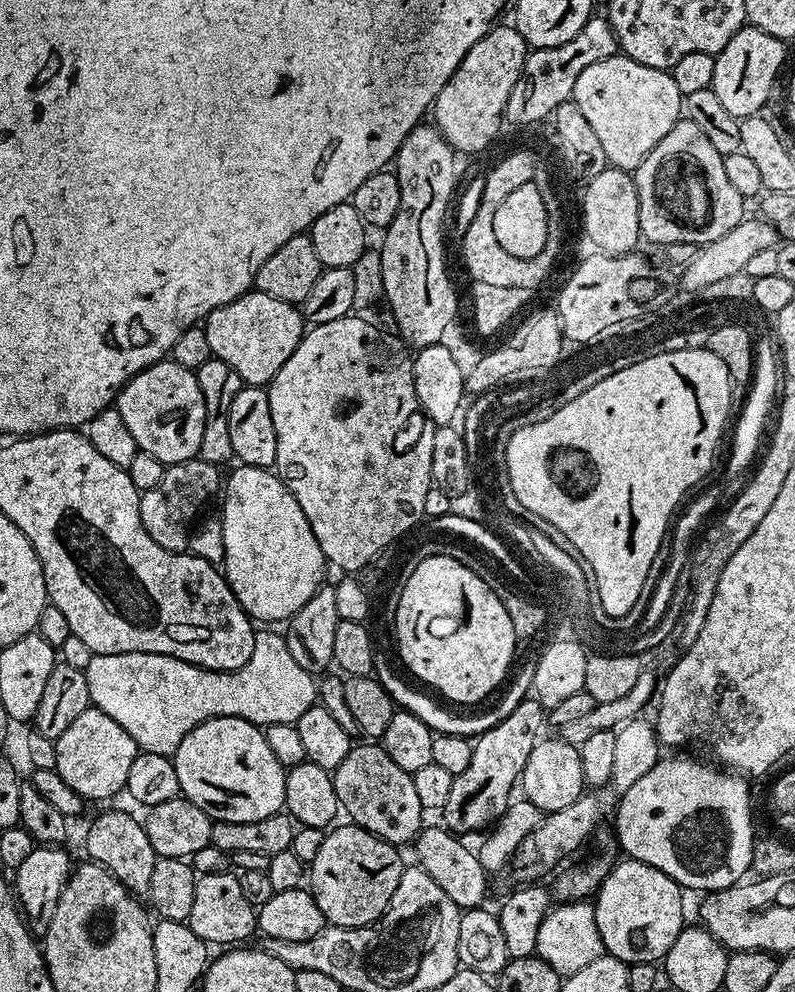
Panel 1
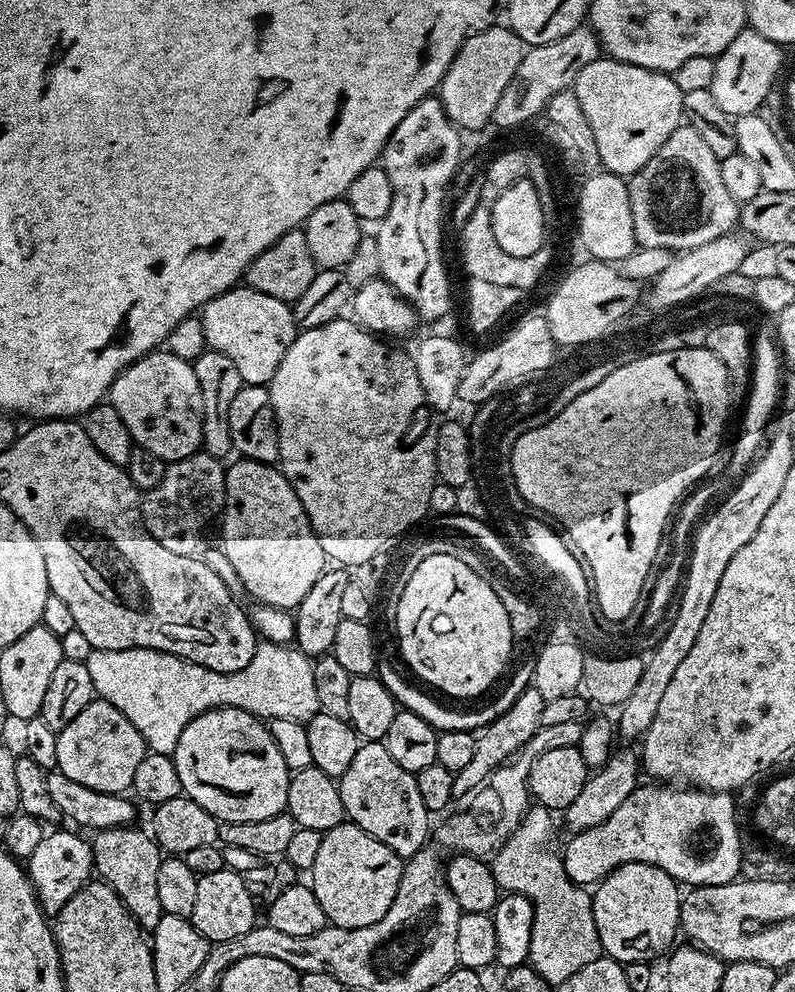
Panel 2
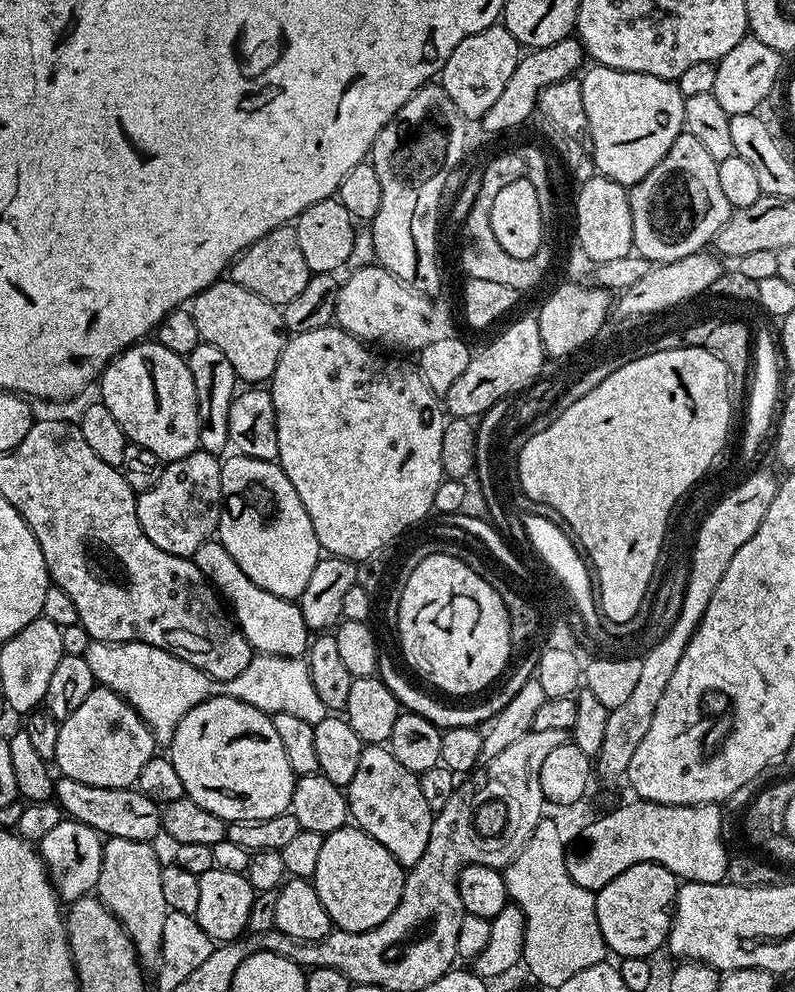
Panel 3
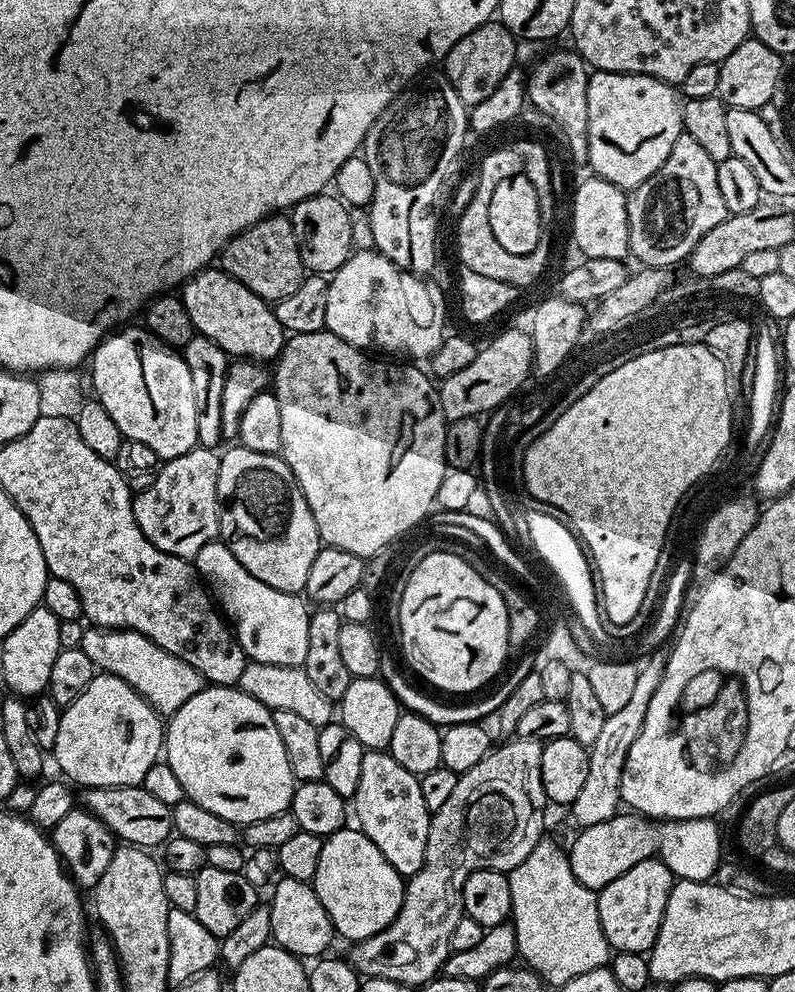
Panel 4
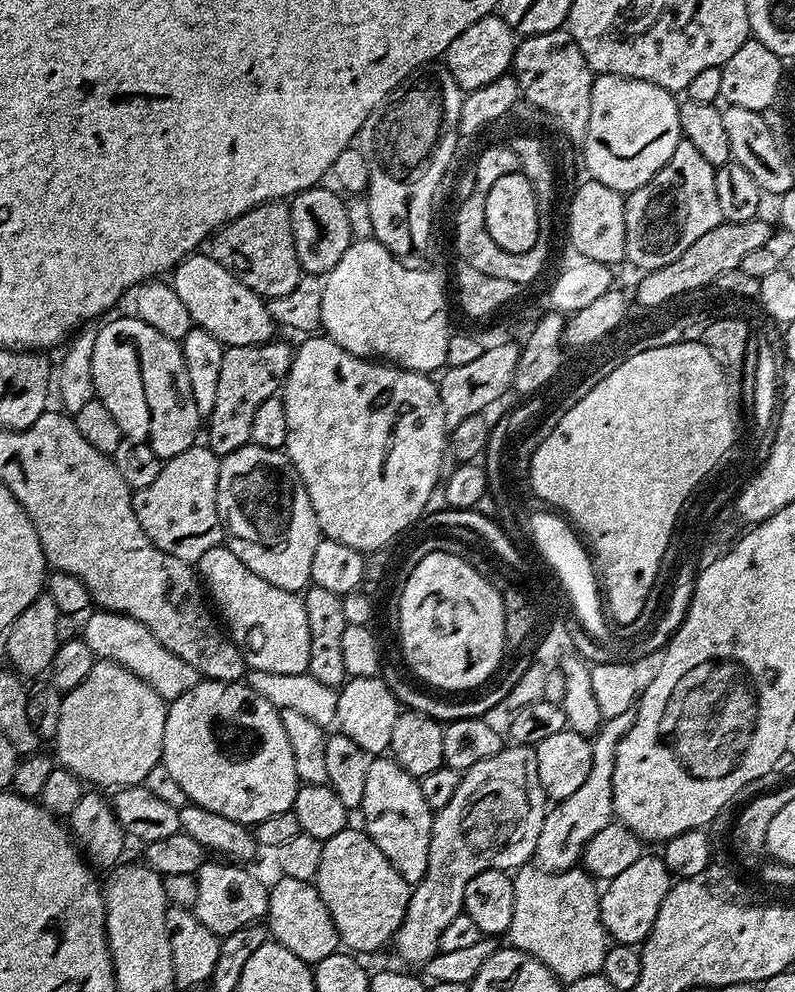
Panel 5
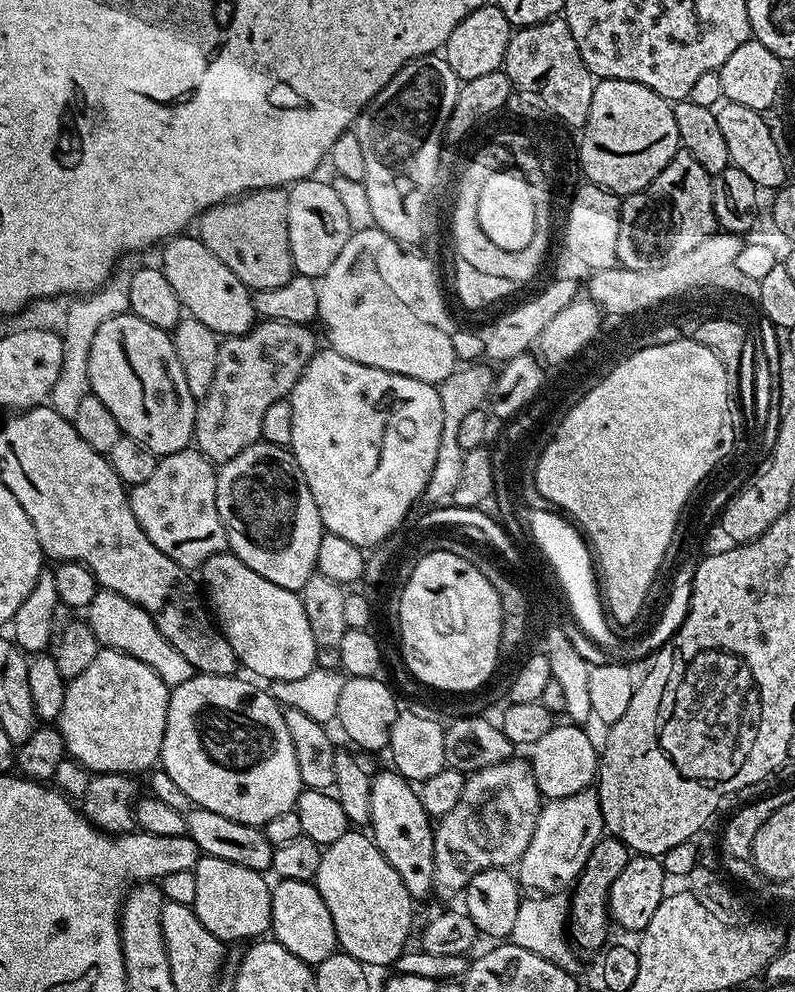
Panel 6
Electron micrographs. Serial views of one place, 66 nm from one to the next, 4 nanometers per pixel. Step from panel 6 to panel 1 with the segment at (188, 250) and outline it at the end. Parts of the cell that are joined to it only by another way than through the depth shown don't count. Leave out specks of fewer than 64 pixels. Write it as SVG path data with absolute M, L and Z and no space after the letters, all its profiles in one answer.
M249 290L234 302L218 306L205 316L202 327L206 330L215 359L226 362L226 366L230 366L230 370L234 370L245 385L267 386L278 370L286 366L286 358L294 354L298 342L304 337L306 321L297 305L270 298L270 294Z

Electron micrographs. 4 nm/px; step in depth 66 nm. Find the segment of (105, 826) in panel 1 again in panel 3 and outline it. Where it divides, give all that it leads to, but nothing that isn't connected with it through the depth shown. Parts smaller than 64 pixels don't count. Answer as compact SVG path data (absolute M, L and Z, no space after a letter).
M107 837L102 850L102 874L95 895L115 914L126 930L141 965L152 966L160 959L162 929L170 909L162 891L162 859L146 840Z

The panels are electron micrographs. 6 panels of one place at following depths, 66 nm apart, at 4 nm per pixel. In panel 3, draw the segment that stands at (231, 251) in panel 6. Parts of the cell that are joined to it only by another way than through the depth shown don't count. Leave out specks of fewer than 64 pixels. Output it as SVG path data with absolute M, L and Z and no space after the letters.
M295 227L271 228L265 236L258 238L249 248L244 249L232 261L230 279L238 286L246 286L246 290L254 290L258 298L266 298L266 302L283 306L295 298L306 287L306 282L314 275L306 266L306 258L298 246L298 234Z

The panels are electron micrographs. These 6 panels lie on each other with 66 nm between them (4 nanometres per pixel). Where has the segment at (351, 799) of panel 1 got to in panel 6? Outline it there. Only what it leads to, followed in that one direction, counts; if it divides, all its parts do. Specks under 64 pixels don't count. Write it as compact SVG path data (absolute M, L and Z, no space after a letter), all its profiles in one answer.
M399 772L375 773L370 786L370 835L378 850L394 866L398 878L412 895L413 901L420 902L433 895L434 882L434 831L433 821L422 810L416 788Z

